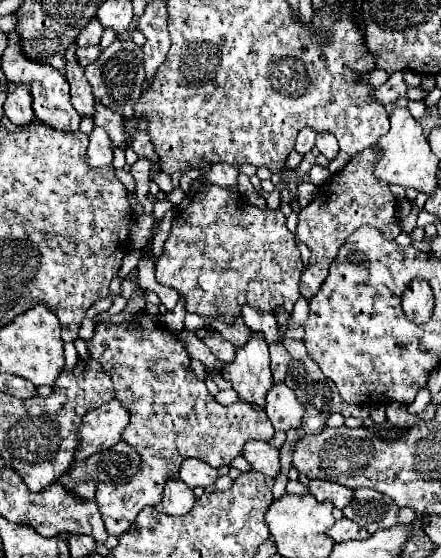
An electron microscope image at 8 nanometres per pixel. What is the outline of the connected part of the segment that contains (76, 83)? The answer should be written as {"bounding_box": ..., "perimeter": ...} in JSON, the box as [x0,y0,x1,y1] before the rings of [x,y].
{"bounding_box":[65,44,95,118],"perimeter":[[[71,44],[71,48],[67,50],[67,66],[65,66],[65,78],[71,86],[71,102],[81,118],[93,118],[95,98],[91,94],[91,86],[87,84],[87,78],[83,76],[83,68],[75,60],[75,48],[77,44]]]}

